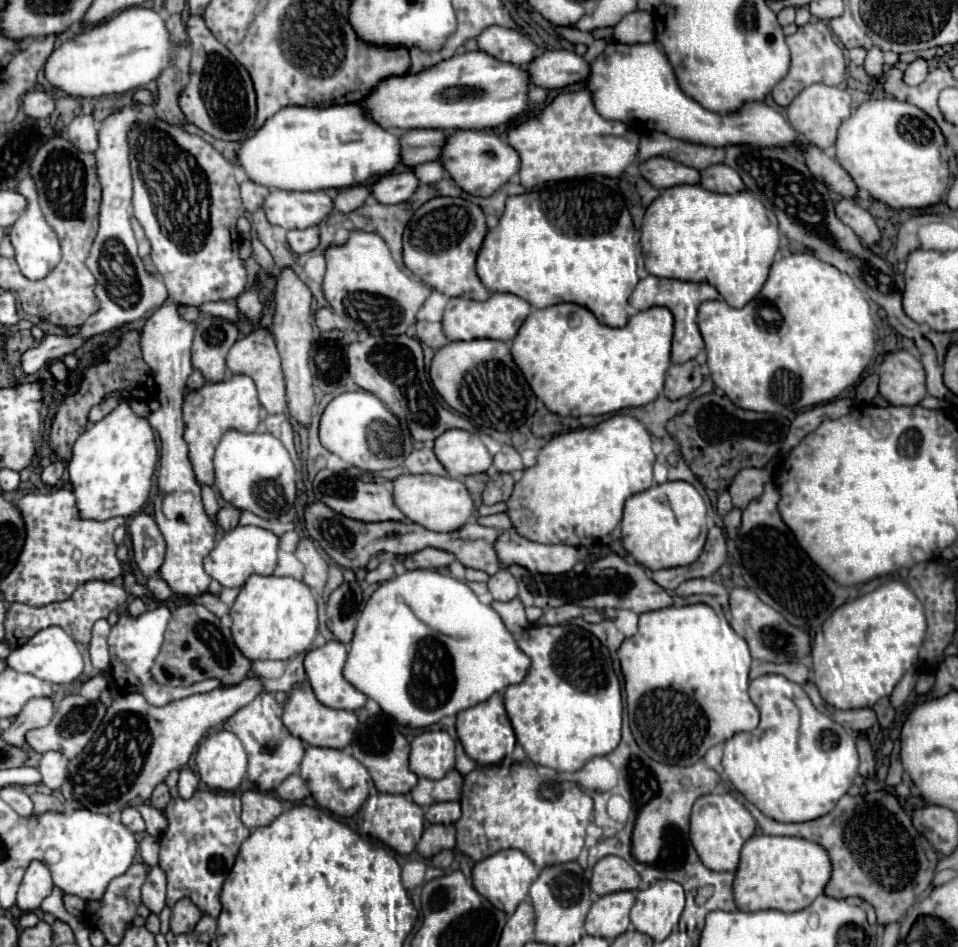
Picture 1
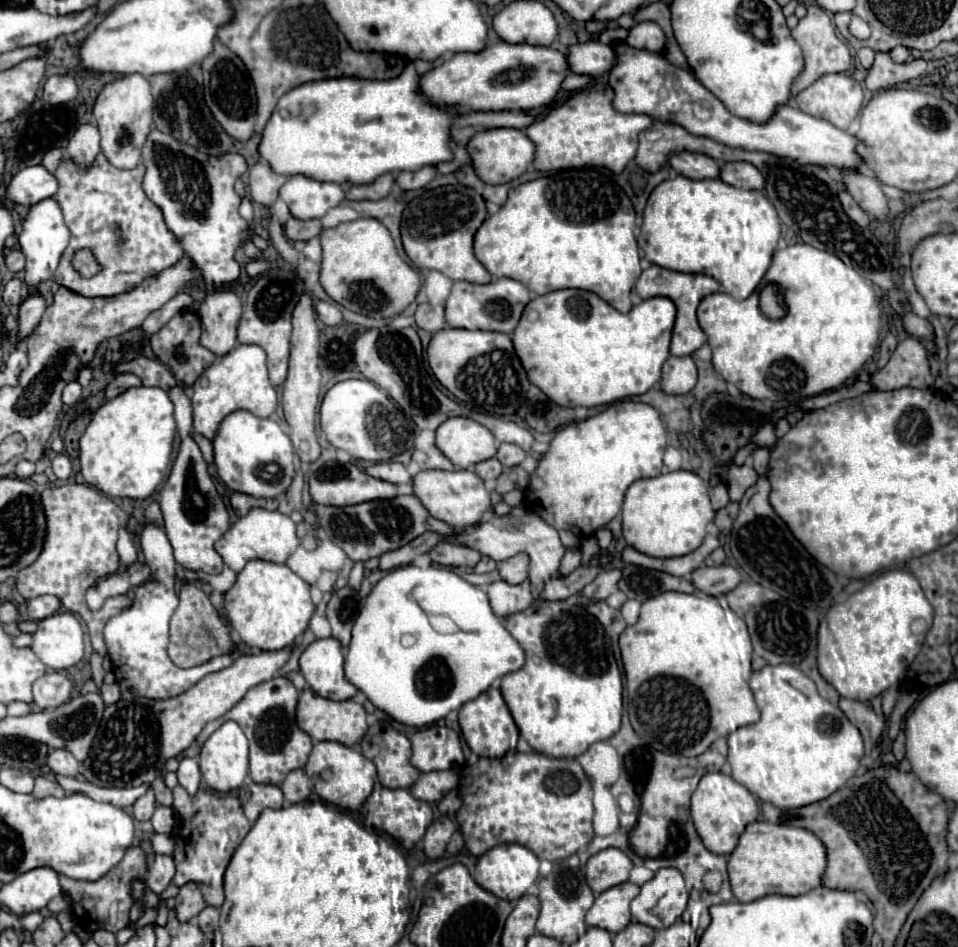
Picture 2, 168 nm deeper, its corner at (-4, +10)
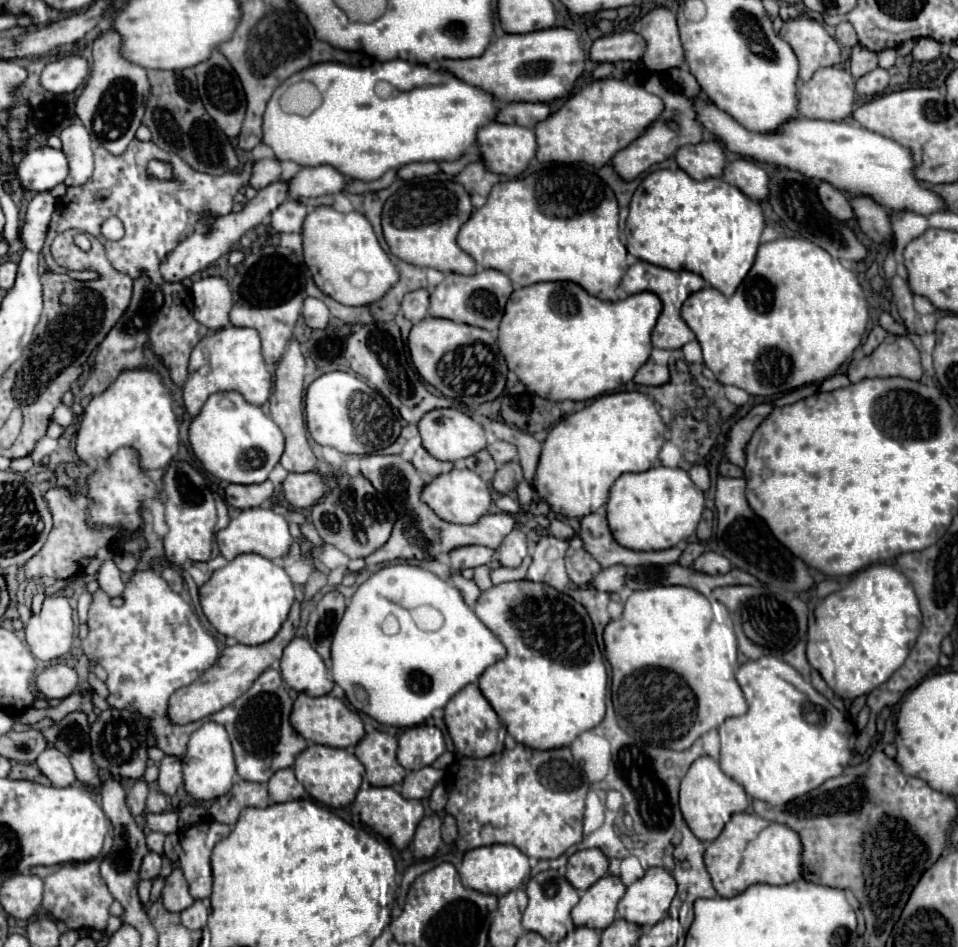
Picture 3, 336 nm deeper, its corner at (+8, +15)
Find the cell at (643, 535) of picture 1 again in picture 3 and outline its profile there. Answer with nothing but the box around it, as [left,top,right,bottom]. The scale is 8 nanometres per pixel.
[608,468,704,550]

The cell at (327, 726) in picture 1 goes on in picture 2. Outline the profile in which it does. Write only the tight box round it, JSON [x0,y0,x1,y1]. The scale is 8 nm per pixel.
[296,689,368,747]

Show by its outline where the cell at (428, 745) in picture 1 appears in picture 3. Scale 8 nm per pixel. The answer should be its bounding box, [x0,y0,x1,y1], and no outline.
[398,724,446,770]

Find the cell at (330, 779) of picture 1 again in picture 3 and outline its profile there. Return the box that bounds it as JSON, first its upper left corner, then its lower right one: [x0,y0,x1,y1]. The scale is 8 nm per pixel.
[294,744,364,808]

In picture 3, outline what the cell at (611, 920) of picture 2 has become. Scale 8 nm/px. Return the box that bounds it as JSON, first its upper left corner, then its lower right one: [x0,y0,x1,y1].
[572,874,626,930]

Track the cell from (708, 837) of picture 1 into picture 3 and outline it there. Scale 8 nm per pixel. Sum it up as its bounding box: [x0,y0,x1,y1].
[680,756,748,842]

